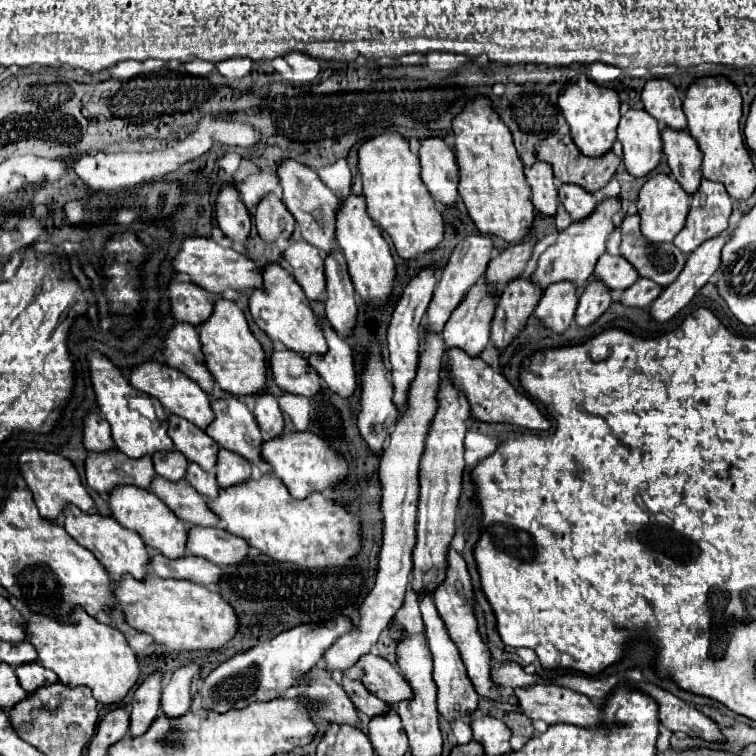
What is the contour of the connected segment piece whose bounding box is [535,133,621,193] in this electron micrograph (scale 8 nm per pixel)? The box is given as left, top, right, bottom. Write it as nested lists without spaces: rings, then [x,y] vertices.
[[[555,133],[555,135],[547,137],[547,139],[543,139],[541,145],[539,145],[537,151],[535,151],[535,157],[537,157],[539,161],[549,163],[549,165],[553,167],[555,179],[557,179],[559,183],[573,183],[573,185],[583,187],[583,189],[589,191],[589,193],[593,193],[593,191],[605,187],[605,185],[609,183],[609,179],[615,175],[615,171],[617,171],[617,167],[619,167],[619,163],[621,163],[621,159],[619,159],[613,151],[605,153],[605,155],[599,157],[599,159],[585,157],[585,155],[581,155],[581,153],[577,151],[577,145],[573,143],[571,135],[559,135],[559,133]]]

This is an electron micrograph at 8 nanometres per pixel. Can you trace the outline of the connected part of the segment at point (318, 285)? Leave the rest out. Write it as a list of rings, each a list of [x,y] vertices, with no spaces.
[[[289,239],[289,249],[285,251],[285,261],[293,269],[295,281],[303,287],[309,301],[325,301],[325,267],[323,257],[317,247],[307,241]]]

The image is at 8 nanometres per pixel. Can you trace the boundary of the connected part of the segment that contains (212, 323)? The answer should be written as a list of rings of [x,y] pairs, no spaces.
[[[221,299],[215,303],[215,311],[209,317],[209,321],[205,321],[199,327],[199,337],[203,343],[207,367],[223,391],[227,391],[235,397],[261,395],[265,391],[265,387],[267,387],[265,351],[263,351],[261,343],[253,337],[243,311],[233,301]]]

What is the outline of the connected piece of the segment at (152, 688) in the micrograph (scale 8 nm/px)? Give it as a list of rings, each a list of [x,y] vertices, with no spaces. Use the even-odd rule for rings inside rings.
[[[153,673],[143,681],[143,685],[133,695],[131,725],[129,725],[131,737],[143,735],[153,723],[153,719],[157,719],[161,705],[159,699],[161,699],[161,673]]]

